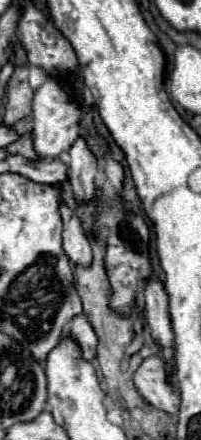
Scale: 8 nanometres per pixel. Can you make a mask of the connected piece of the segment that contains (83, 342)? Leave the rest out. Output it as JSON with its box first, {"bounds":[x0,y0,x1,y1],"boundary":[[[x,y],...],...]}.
{"bounds":[68,315,98,361],"boundary":[[[78,315],[78,317],[72,319],[72,323],[70,323],[70,327],[68,327],[68,335],[70,335],[70,337],[76,341],[76,345],[80,347],[82,357],[84,357],[86,361],[92,361],[94,355],[96,355],[96,343],[98,343],[98,339],[96,339],[94,329],[88,325],[88,321],[86,321],[84,315]]]}

